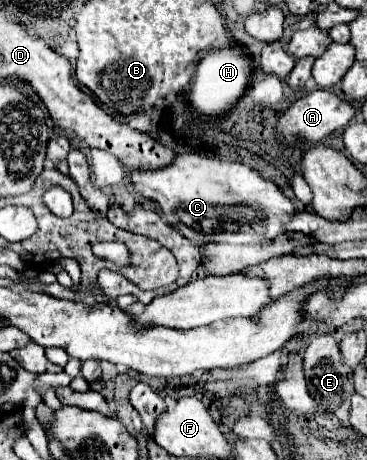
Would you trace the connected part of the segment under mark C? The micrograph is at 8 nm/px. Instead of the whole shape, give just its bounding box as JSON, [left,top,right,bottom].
[130,153,296,245]

